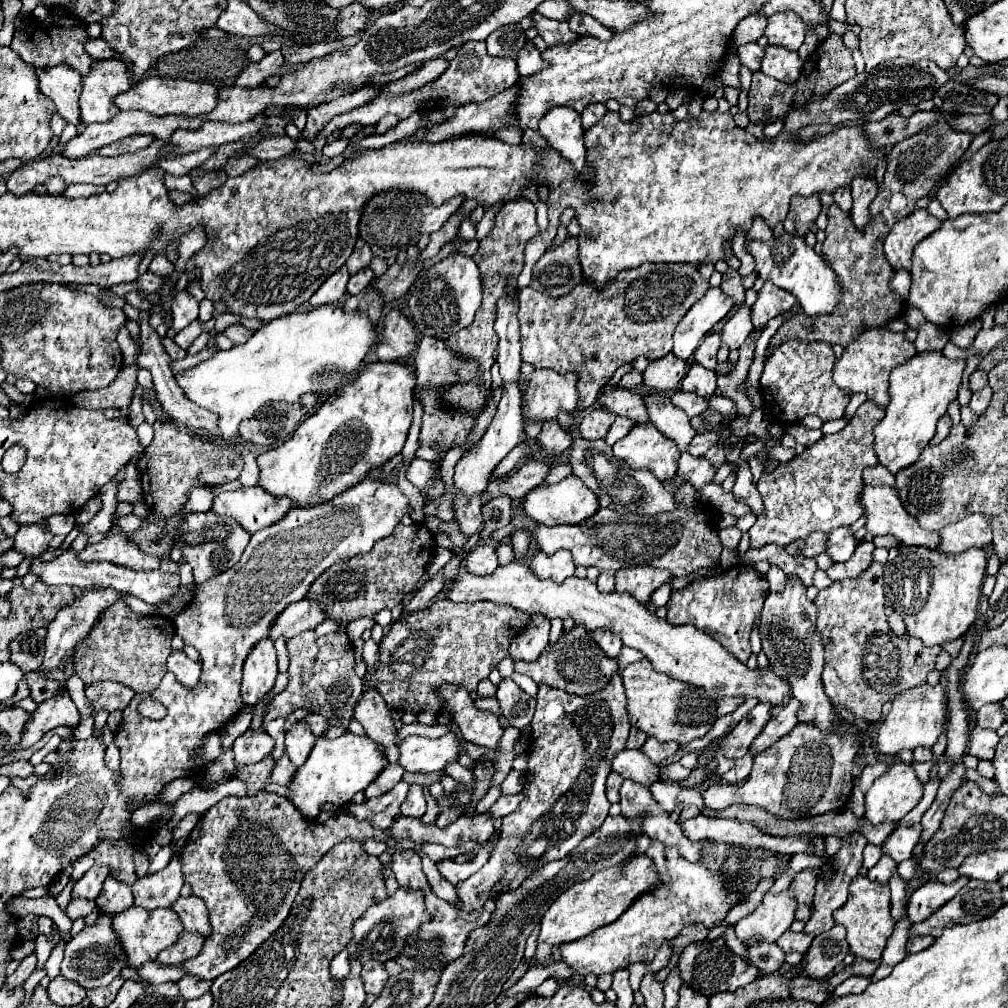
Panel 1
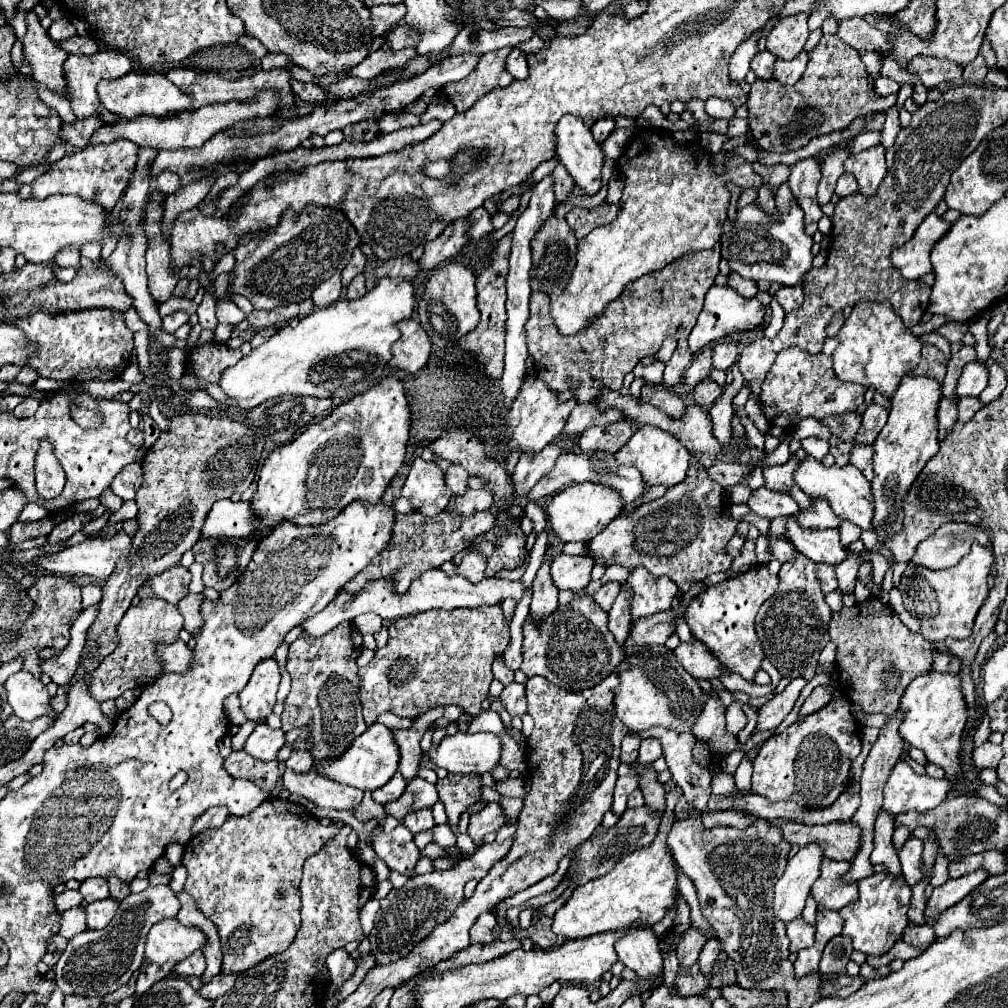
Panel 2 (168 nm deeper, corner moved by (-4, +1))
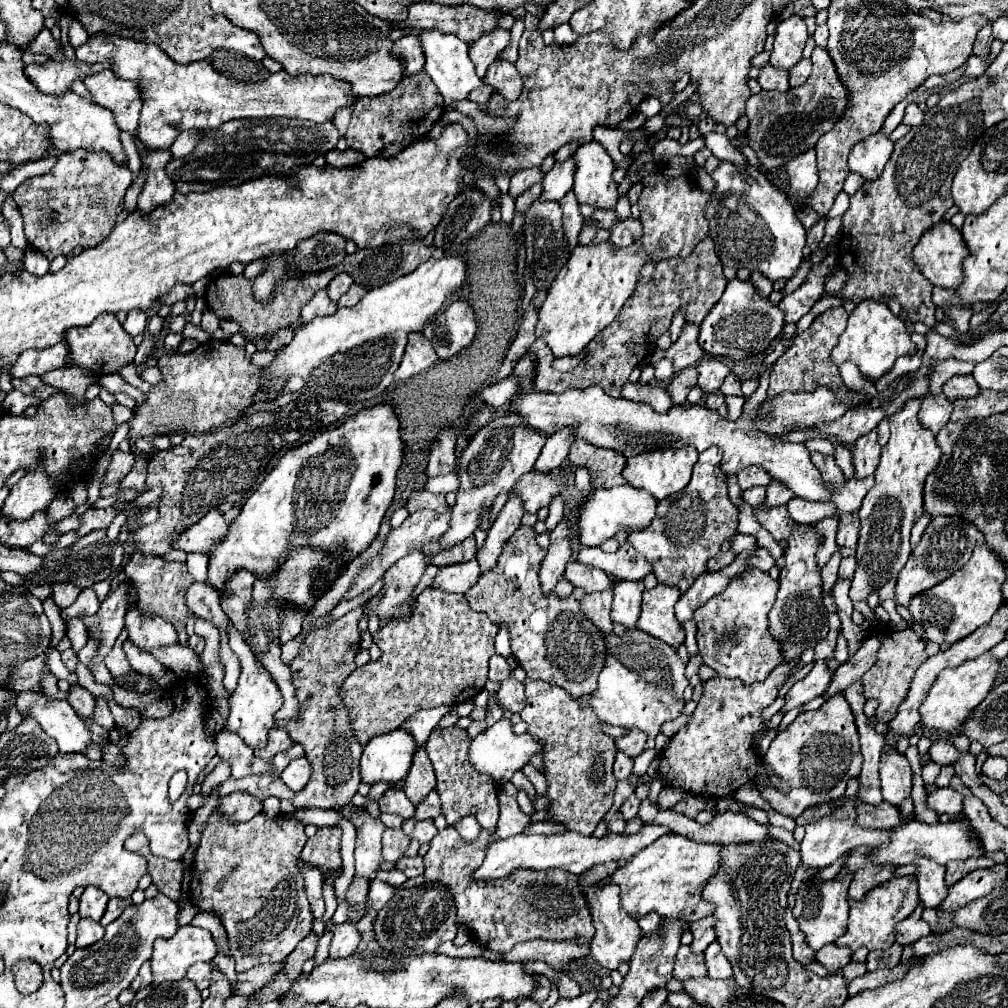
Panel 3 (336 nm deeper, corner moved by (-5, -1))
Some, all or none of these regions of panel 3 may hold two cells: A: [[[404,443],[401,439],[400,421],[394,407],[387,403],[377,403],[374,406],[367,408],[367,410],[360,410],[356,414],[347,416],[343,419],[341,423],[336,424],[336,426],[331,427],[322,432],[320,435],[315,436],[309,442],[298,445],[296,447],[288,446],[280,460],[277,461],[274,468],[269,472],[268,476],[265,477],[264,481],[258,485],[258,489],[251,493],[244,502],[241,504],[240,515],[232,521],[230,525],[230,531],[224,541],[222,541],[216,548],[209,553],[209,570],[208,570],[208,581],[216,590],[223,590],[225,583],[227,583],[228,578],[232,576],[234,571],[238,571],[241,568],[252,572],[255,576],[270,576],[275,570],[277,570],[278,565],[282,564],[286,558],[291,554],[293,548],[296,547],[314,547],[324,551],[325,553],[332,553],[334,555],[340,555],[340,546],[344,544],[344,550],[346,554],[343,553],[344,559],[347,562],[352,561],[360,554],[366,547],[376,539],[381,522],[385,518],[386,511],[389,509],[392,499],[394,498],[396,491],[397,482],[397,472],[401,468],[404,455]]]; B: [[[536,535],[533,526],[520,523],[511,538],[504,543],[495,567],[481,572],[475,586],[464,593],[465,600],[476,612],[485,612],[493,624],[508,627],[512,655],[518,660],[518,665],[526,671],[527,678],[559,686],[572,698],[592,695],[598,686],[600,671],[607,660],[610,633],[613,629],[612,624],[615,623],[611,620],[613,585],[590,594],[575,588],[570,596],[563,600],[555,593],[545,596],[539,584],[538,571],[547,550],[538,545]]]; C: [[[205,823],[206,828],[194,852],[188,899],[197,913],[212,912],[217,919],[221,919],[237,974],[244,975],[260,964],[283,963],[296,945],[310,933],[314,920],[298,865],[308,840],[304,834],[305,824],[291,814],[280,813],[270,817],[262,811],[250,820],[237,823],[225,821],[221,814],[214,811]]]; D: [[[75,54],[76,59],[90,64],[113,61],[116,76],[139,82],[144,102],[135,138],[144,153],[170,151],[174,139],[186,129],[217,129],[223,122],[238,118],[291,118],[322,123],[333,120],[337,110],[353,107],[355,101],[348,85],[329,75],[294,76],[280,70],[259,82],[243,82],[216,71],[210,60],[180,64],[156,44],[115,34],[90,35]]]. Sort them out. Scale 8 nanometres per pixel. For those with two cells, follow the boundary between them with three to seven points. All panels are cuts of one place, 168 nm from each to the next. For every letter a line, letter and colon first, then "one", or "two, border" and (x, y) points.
A: one
B: two, border (586, 593), (580, 601), (580, 607), (599, 629), (609, 634)
C: one
D: one

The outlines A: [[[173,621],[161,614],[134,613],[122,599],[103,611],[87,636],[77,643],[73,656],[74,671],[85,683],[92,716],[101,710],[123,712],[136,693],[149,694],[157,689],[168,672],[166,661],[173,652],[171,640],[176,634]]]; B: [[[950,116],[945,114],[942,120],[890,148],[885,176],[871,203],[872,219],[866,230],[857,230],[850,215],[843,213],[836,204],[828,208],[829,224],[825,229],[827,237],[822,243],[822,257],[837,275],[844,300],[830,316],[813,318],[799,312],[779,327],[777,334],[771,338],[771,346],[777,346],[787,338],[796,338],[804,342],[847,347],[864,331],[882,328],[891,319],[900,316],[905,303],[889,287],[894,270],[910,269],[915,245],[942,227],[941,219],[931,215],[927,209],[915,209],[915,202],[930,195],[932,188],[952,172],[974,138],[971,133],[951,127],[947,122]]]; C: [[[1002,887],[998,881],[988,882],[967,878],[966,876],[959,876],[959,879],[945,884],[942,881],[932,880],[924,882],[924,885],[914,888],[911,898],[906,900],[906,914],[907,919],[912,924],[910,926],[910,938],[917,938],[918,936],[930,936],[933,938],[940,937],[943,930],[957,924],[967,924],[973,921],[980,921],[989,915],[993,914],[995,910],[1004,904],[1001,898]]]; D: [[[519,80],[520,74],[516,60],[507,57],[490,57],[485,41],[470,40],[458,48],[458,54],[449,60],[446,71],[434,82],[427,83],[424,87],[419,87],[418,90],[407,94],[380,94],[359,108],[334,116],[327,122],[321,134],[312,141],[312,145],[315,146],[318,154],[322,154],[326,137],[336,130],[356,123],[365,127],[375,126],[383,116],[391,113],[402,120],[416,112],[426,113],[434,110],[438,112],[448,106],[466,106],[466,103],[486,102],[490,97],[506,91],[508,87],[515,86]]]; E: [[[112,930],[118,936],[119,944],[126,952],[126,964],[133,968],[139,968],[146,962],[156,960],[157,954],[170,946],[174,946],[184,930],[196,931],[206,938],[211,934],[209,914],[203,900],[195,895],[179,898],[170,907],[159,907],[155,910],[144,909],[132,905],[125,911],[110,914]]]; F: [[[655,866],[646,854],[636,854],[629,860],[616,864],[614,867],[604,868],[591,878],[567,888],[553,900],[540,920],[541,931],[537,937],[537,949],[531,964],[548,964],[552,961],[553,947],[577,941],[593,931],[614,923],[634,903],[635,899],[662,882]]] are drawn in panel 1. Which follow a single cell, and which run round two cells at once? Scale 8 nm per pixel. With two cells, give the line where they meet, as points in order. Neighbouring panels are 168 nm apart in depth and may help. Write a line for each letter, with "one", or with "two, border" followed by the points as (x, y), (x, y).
A: two, border (85, 686), (95, 681), (107, 679), (121, 682), (135, 693)
B: two, border (914, 208), (890, 228), (882, 242), (883, 254), (893, 270)
C: two, border (970, 879), (933, 914), (912, 924)
D: one
E: two, border (169, 907), (176, 914), (184, 929)
F: one

